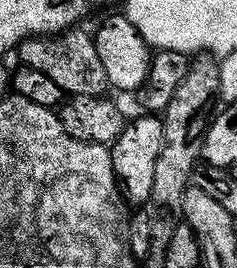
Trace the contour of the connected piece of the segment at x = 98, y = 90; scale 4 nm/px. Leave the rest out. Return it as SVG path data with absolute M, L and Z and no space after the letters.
M83 27L64 29L62 33L53 33L46 37L28 37L17 46L19 65L33 67L33 71L41 71L48 79L53 79L57 87L61 87L67 95L103 95L109 86L105 79L105 71L101 68L101 59L97 55L94 36Z

